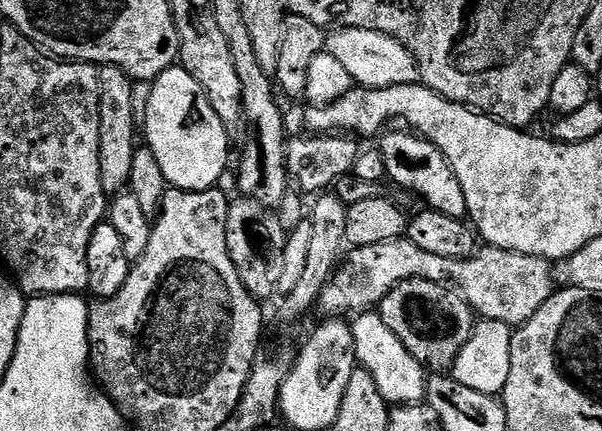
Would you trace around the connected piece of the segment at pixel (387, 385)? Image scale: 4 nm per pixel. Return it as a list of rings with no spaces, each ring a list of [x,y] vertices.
[[[361,312],[352,319],[353,335],[355,336],[355,352],[358,363],[371,372],[375,380],[375,388],[383,396],[383,400],[393,406],[415,406],[425,402],[425,389],[429,383],[424,366],[403,348],[399,336],[383,324],[380,313]]]

